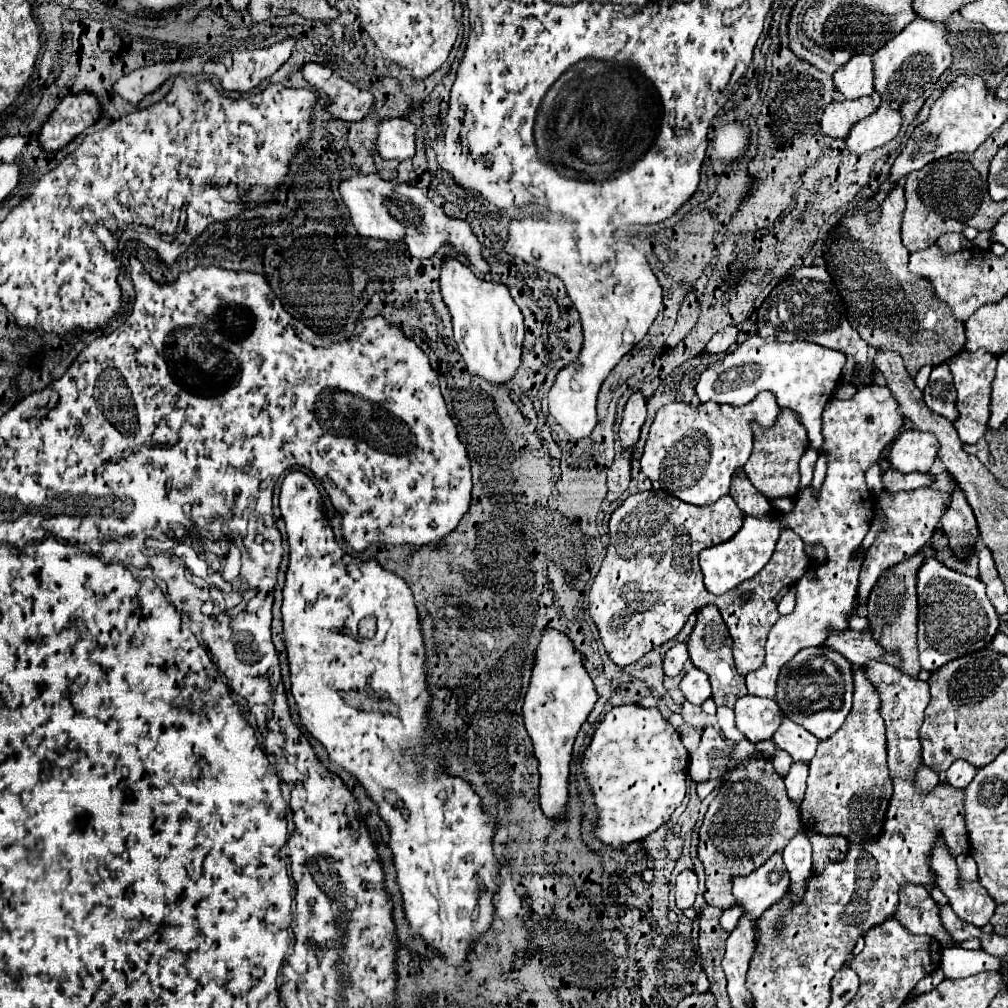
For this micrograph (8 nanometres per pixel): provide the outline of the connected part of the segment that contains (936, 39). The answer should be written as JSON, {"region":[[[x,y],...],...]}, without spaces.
{"region":[[[915,18],[905,30],[901,30],[893,40],[889,40],[871,56],[875,72],[875,92],[879,92],[879,96],[893,108],[899,108],[901,104],[923,96],[925,90],[929,90],[951,64],[951,48],[945,36],[947,34],[943,22]]]}

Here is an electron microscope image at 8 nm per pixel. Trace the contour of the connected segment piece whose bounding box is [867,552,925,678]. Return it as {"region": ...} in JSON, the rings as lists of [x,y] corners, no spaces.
{"region":[[[917,552],[909,560],[885,570],[885,574],[881,574],[867,600],[867,620],[871,626],[873,640],[887,654],[899,654],[901,658],[899,670],[911,678],[917,678],[921,670],[917,656],[917,592],[915,592],[915,574],[921,560],[925,560],[925,554]]]}

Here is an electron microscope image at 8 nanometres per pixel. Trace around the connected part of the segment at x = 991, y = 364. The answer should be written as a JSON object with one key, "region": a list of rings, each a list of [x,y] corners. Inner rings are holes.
{"region":[[[983,350],[963,352],[961,356],[955,356],[953,360],[949,360],[949,368],[953,378],[955,378],[955,388],[957,388],[959,420],[955,422],[955,428],[957,428],[963,444],[975,444],[987,430],[989,402],[991,402],[991,382],[995,378],[997,356],[993,356],[989,352],[983,352]]]}

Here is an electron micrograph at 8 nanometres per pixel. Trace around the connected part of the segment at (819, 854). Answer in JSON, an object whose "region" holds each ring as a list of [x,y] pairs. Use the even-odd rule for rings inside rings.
{"region":[[[809,832],[807,834],[811,846],[813,846],[813,870],[823,872],[823,868],[829,862],[839,862],[845,858],[847,846],[849,842],[845,840],[845,836],[825,836],[825,834],[817,834],[817,832]]]}

